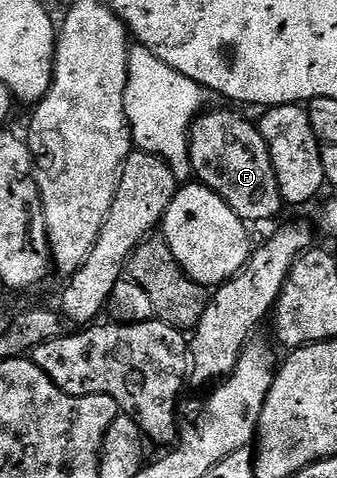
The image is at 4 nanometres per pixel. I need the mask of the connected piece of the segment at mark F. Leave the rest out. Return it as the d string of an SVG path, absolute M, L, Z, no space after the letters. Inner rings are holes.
M206 109L198 115L189 129L189 166L196 182L202 183L207 189L211 189L246 224L265 223L268 219L273 219L283 208L283 200L279 193L279 187L275 181L275 173L271 165L271 155L267 149L267 141L263 141L261 128L256 122L244 119L237 111L212 111Z

